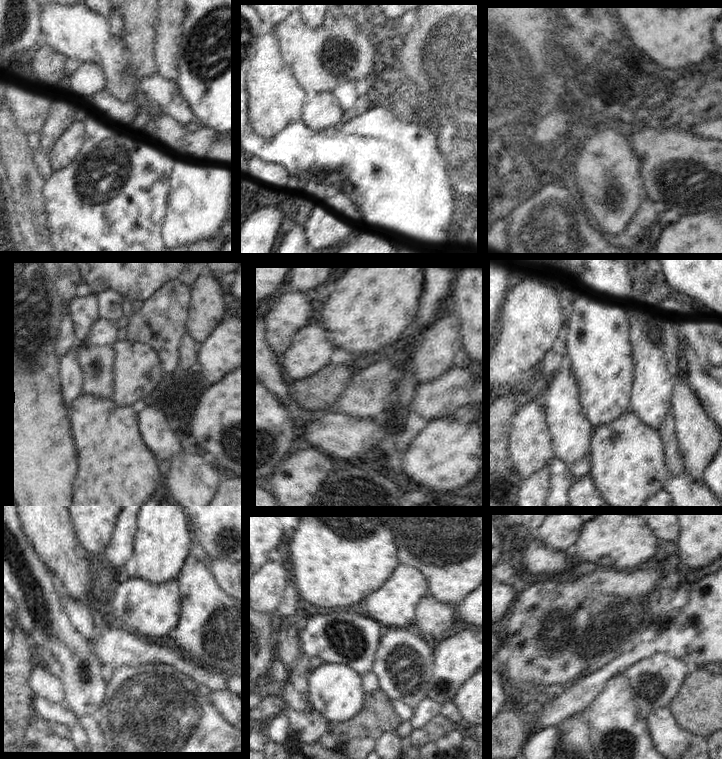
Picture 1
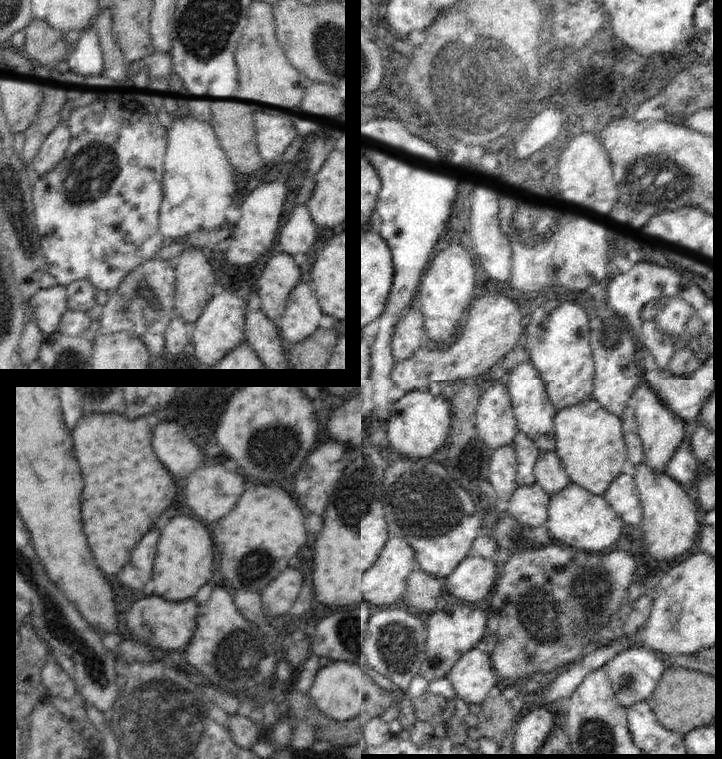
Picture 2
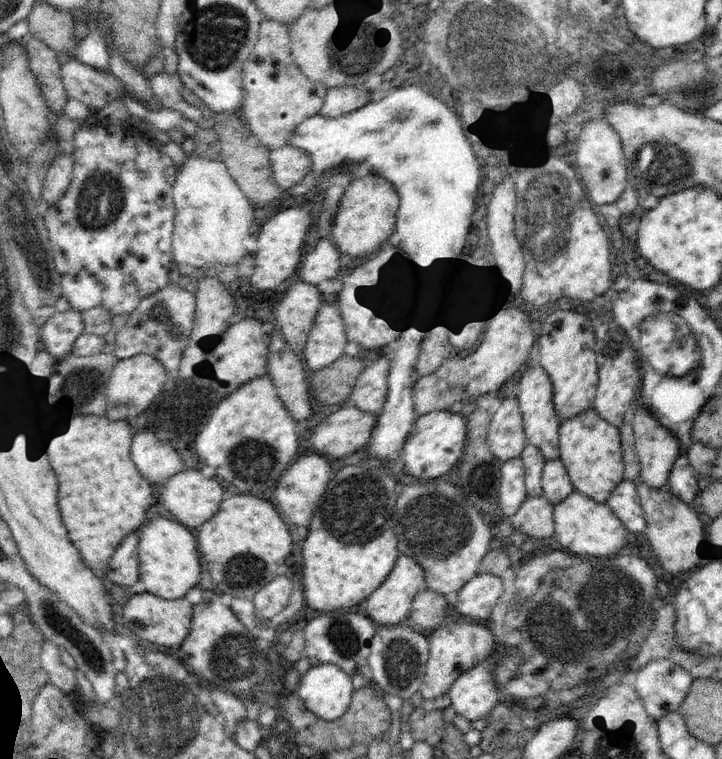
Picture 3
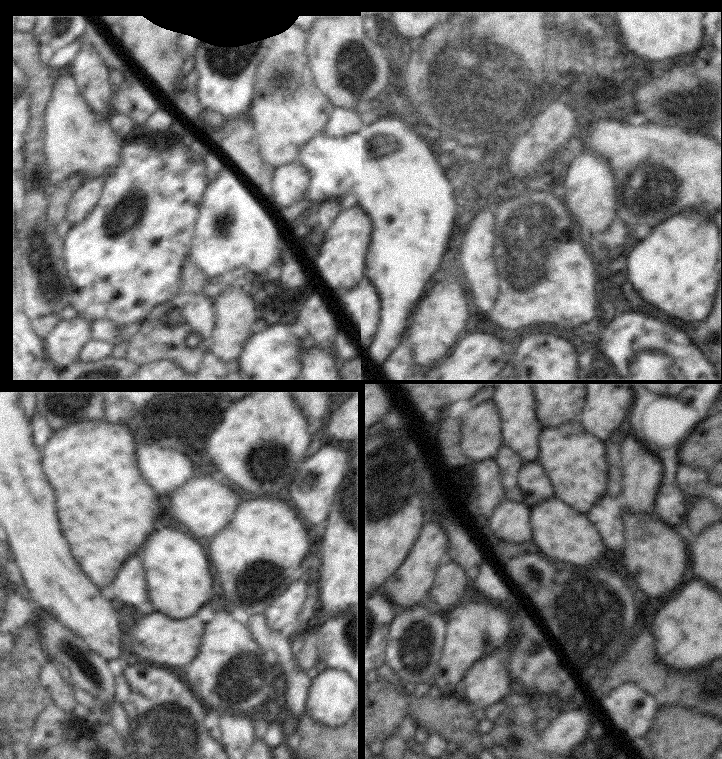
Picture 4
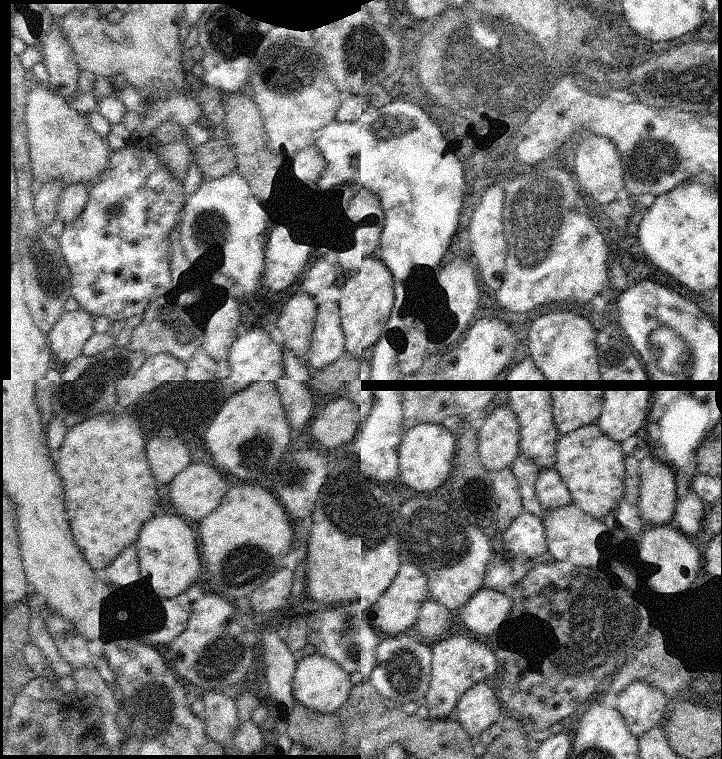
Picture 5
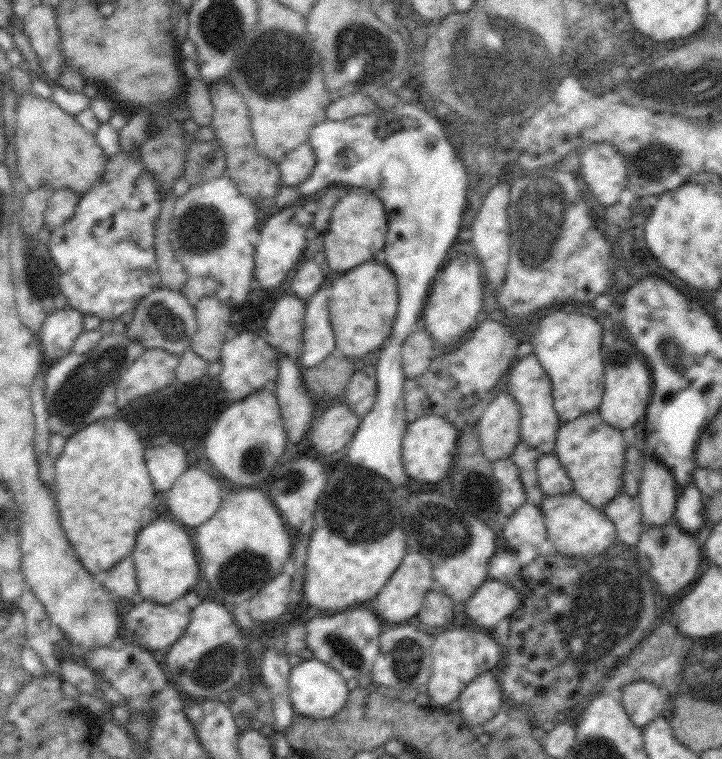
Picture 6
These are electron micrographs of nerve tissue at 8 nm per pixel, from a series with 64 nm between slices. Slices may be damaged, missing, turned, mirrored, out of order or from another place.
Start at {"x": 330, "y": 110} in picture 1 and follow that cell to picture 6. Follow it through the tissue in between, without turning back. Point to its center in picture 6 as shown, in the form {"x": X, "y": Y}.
{"x": 344, "y": 107}

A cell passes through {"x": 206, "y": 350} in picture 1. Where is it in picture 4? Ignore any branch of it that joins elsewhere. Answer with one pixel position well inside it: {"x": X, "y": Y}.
{"x": 270, "y": 361}

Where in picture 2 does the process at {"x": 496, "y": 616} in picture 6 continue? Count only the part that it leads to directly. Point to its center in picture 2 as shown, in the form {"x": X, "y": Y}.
{"x": 476, "y": 576}

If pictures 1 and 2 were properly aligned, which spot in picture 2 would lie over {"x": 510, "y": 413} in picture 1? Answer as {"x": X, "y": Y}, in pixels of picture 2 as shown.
{"x": 477, "y": 393}

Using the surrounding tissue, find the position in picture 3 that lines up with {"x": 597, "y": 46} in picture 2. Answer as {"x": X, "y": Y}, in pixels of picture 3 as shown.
{"x": 610, "y": 32}

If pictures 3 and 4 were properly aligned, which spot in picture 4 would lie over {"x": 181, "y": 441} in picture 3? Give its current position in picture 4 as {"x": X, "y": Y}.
{"x": 189, "y": 445}

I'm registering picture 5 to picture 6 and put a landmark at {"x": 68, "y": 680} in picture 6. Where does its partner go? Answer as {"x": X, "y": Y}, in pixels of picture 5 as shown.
{"x": 71, "y": 675}

